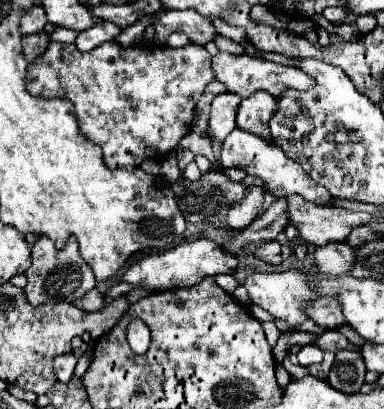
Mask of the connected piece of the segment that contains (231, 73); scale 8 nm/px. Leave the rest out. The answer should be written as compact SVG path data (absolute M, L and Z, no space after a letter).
M221 51L213 57L213 69L215 69L217 79L227 85L227 91L237 93L241 97L249 97L253 91L267 91L267 93L271 93L273 97L279 99L287 89L305 91L305 89L311 89L315 85L315 79L309 77L301 69L283 67L283 65L271 63L271 61L265 61L265 59L259 59L259 57L251 57L247 53L235 57L235 55L229 55L229 53Z

